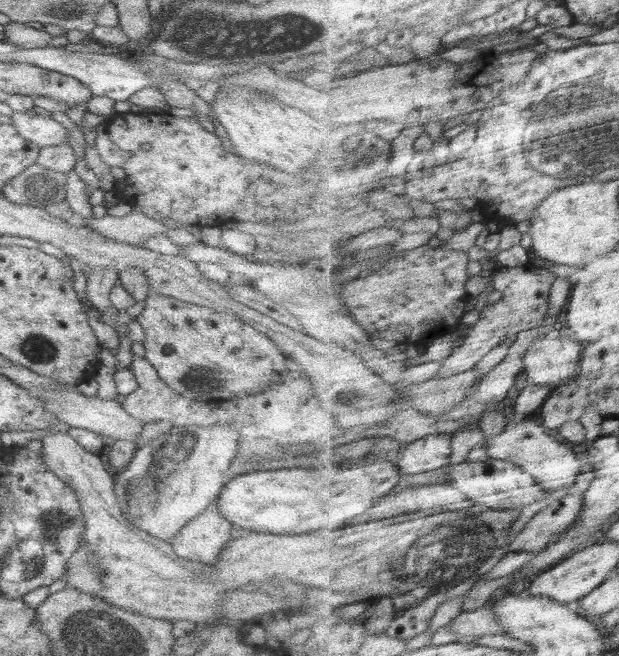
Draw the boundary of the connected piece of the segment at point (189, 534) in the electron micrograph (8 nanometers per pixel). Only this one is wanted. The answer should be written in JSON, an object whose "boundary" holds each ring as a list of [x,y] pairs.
{"boundary":[[[216,502],[191,518],[172,538],[172,548],[180,558],[198,562],[216,562],[216,556],[230,540],[232,523],[219,511]]]}

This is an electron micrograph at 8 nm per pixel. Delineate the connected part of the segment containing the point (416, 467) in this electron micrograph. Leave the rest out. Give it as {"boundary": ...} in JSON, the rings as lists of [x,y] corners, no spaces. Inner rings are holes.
{"boundary":[[[430,435],[406,445],[399,467],[404,477],[448,467],[454,452],[453,435]]]}

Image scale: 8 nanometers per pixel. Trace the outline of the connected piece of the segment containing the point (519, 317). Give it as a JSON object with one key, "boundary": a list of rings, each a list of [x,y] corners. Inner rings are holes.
{"boundary":[[[534,265],[532,270],[526,268],[504,268],[498,270],[496,274],[496,288],[502,290],[506,296],[493,304],[488,304],[480,314],[480,320],[472,328],[471,333],[466,339],[466,344],[455,350],[446,360],[445,366],[435,378],[440,380],[450,378],[462,372],[473,370],[490,352],[496,350],[498,346],[502,346],[502,342],[506,342],[508,336],[512,334],[520,334],[526,330],[533,330],[544,325],[544,321],[548,319],[551,309],[551,292],[554,283],[559,276],[548,270]]]}

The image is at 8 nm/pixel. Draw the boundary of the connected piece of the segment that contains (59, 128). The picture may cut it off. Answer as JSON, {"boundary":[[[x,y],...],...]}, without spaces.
{"boundary":[[[15,111],[11,118],[13,120],[11,125],[18,135],[40,147],[60,146],[69,142],[66,128],[52,117]]]}

